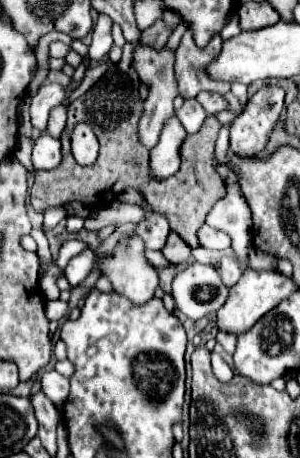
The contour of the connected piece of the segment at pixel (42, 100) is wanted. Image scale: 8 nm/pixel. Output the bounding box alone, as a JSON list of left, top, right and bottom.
[30,85,65,133]

